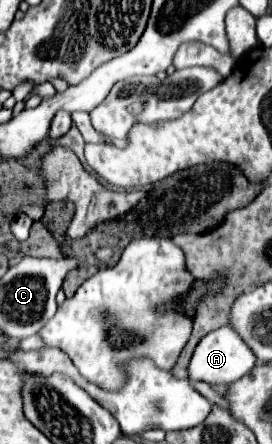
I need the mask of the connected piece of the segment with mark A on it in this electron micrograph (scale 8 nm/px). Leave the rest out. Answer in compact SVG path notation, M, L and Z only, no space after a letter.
M222 326L218 330L208 332L194 348L194 354L188 364L188 380L190 382L206 382L210 386L226 386L240 376L248 374L252 366L256 364L256 356L252 354L250 348L236 336L236 332L230 326Z

